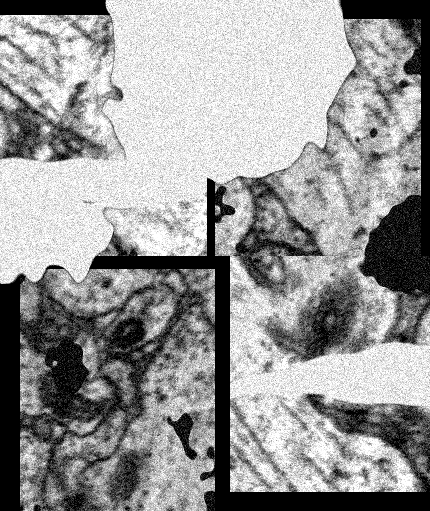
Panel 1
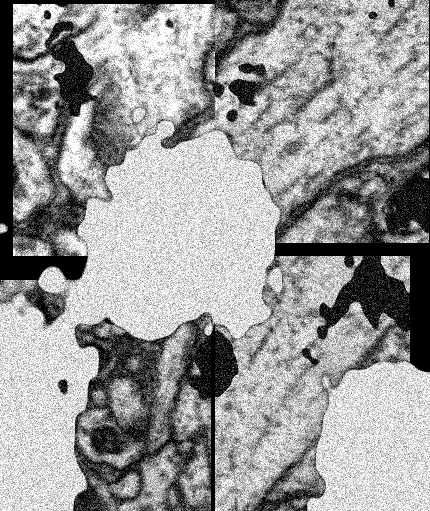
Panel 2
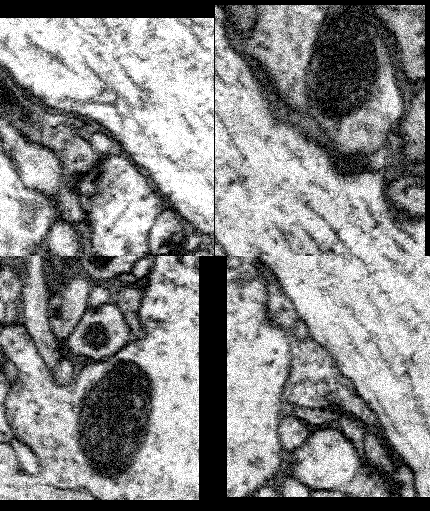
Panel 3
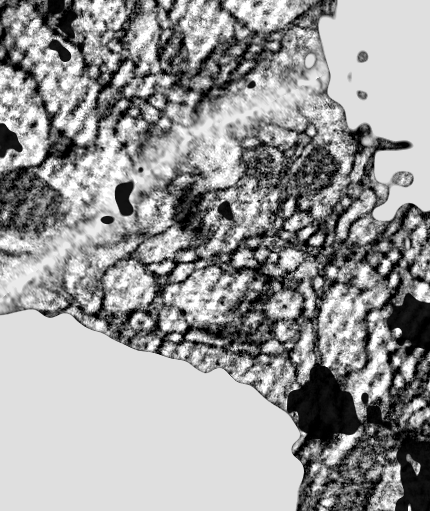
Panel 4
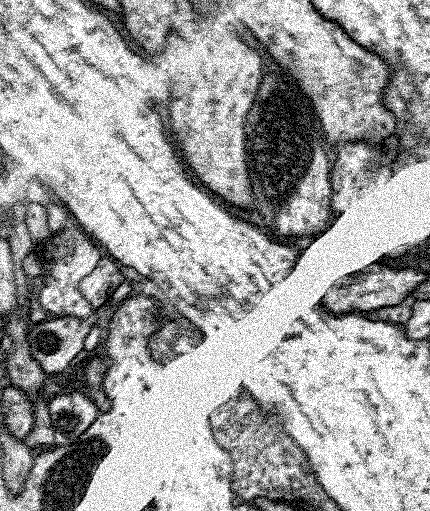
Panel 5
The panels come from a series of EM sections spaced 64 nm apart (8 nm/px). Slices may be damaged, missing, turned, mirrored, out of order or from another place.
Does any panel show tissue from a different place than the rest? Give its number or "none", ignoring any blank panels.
4

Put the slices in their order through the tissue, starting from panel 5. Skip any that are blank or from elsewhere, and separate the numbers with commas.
5, 3, 2, 1

